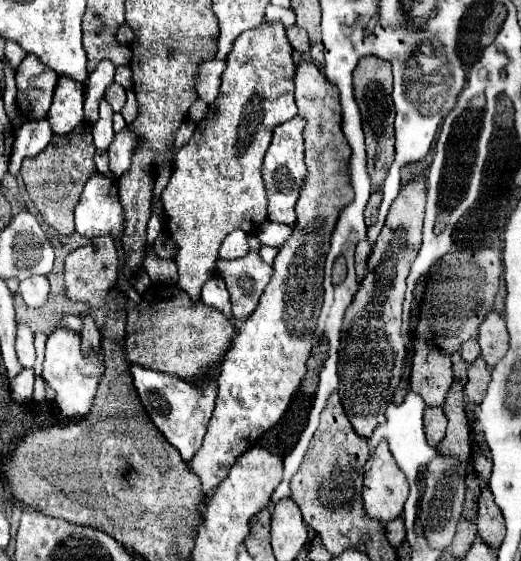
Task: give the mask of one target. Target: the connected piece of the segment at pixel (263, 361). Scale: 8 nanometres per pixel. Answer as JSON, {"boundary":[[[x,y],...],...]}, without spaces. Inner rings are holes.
{"boundary":[[[300,61],[296,69],[296,105],[298,115],[306,121],[304,127],[304,147],[306,147],[306,177],[300,189],[300,197],[296,203],[296,225],[292,237],[280,247],[276,259],[274,259],[274,275],[264,289],[258,309],[252,311],[248,319],[240,325],[238,335],[232,341],[230,351],[224,355],[224,363],[220,367],[220,373],[216,377],[218,381],[218,397],[216,407],[208,425],[208,433],[204,435],[204,443],[198,449],[198,453],[188,463],[190,469],[200,477],[202,493],[208,493],[210,489],[216,489],[220,481],[228,475],[228,469],[236,459],[254,447],[252,443],[266,433],[270,427],[274,427],[284,411],[290,405],[292,395],[296,393],[302,377],[306,375],[306,361],[310,357],[312,349],[312,337],[316,329],[316,319],[322,309],[322,297],[318,293],[322,291],[322,279],[324,279],[324,259],[330,249],[330,235],[336,227],[336,219],[340,211],[352,203],[354,191],[350,185],[350,147],[342,133],[342,111],[340,111],[340,97],[336,87],[332,87],[326,77],[318,71],[318,67],[310,61]]]}

